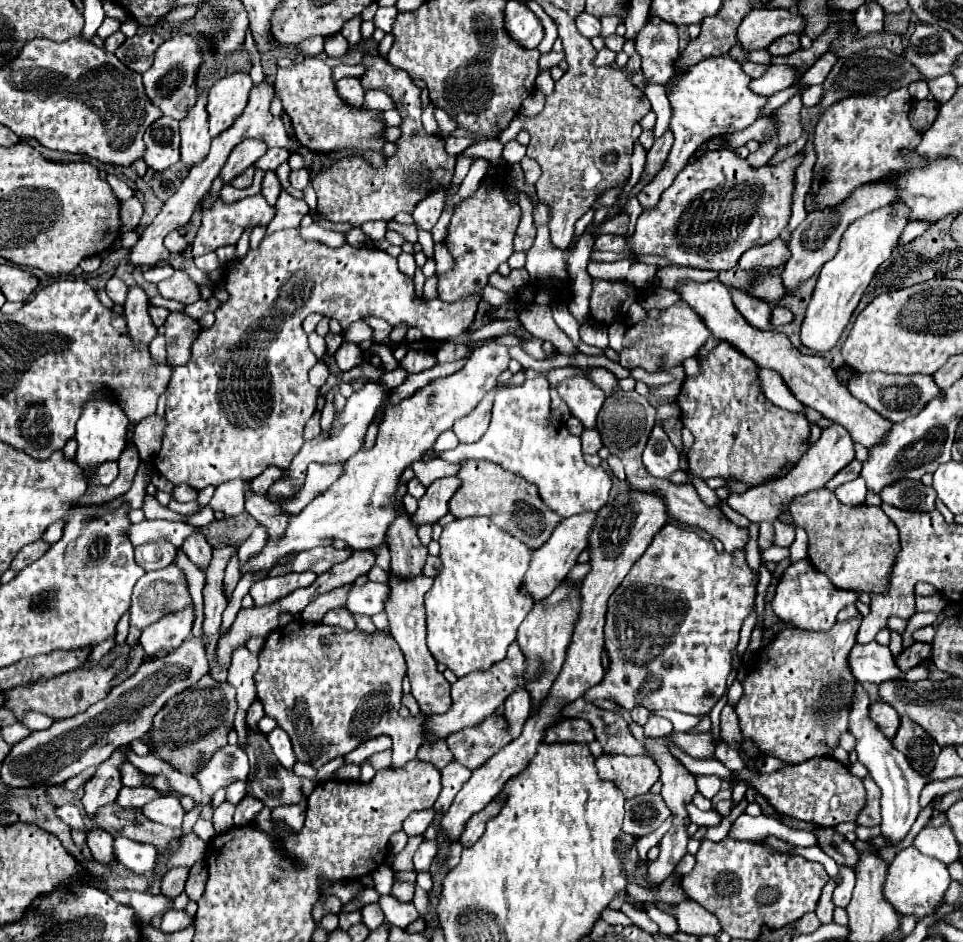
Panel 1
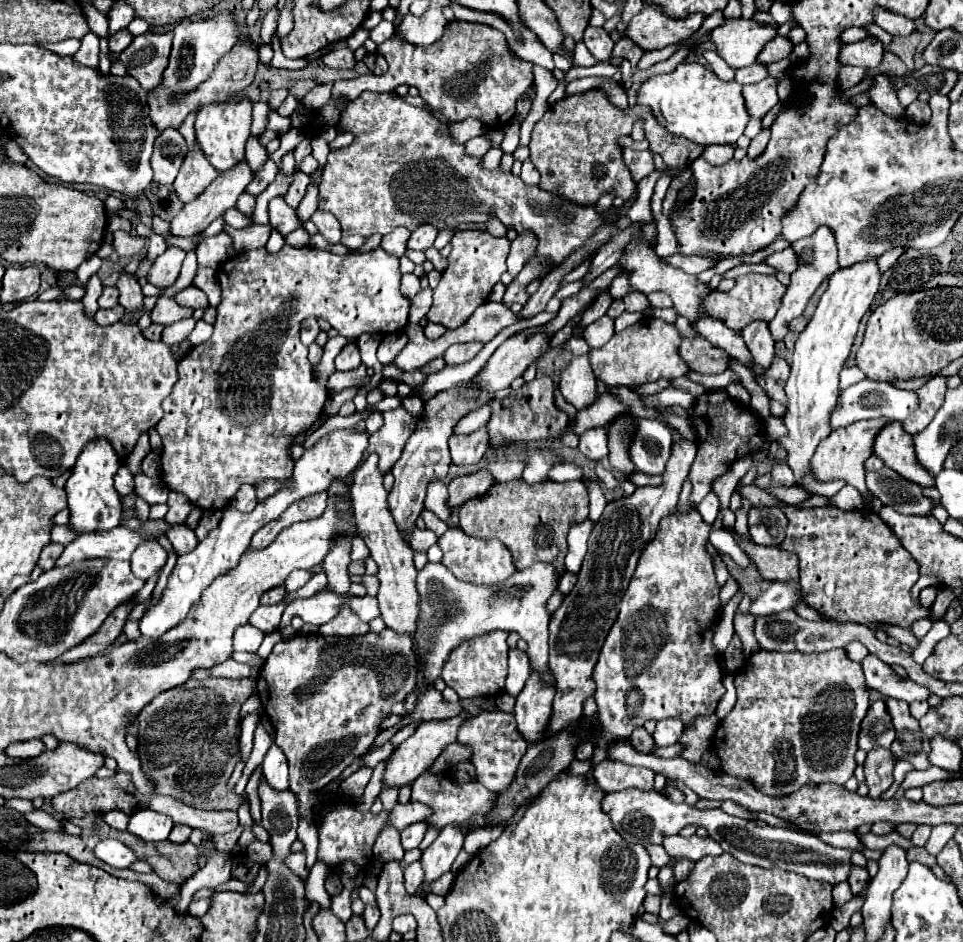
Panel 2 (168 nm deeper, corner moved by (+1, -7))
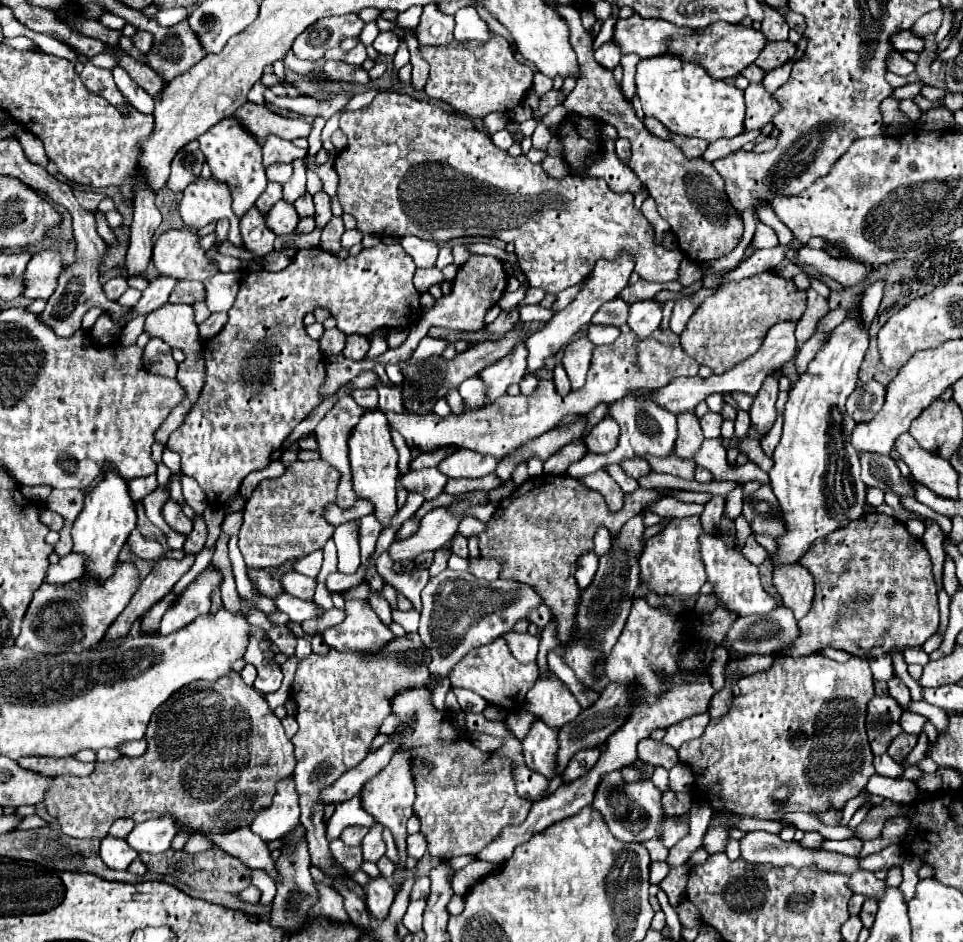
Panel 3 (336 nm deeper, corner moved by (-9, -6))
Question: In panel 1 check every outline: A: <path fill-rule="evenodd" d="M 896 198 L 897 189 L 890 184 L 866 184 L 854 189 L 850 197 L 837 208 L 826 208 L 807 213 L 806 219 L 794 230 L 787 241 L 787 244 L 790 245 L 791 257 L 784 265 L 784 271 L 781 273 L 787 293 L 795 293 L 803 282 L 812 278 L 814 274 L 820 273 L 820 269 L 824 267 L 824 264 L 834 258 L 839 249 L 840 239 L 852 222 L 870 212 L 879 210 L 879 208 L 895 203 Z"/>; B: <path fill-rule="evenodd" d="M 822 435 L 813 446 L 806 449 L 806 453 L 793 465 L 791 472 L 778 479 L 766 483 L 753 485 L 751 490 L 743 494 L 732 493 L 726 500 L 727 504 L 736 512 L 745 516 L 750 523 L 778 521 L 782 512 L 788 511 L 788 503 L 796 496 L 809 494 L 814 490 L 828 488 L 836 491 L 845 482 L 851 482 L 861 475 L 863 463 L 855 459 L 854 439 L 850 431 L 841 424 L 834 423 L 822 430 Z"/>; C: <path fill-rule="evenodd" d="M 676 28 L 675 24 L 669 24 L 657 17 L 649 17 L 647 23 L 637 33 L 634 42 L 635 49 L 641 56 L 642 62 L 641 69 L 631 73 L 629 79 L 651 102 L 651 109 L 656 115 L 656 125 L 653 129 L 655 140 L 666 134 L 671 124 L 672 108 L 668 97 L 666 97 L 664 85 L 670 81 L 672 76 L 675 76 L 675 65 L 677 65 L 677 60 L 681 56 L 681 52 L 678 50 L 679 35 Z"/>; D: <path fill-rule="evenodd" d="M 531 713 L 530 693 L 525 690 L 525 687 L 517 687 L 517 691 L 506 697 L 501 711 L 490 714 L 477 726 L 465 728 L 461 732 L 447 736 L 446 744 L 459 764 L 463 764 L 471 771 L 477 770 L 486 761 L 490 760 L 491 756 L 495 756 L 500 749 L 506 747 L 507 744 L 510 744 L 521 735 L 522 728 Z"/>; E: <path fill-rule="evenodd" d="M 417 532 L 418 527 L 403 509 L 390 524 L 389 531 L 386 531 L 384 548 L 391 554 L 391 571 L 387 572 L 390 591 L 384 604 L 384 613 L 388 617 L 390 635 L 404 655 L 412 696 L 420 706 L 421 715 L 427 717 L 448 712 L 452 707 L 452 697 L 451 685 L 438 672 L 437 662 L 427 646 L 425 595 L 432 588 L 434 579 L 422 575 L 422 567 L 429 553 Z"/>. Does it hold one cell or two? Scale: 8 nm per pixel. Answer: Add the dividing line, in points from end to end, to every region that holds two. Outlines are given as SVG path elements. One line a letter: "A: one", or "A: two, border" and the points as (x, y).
A: one
B: two, border (855, 459), (852, 459), (840, 469), (824, 485), (825, 487)
C: two, border (641, 68), (641, 72), (647, 81), (663, 86)
D: two, border (501, 711), (507, 723), (506, 729), (514, 739)
E: two, border (391, 570), (398, 577), (410, 578), (421, 575)

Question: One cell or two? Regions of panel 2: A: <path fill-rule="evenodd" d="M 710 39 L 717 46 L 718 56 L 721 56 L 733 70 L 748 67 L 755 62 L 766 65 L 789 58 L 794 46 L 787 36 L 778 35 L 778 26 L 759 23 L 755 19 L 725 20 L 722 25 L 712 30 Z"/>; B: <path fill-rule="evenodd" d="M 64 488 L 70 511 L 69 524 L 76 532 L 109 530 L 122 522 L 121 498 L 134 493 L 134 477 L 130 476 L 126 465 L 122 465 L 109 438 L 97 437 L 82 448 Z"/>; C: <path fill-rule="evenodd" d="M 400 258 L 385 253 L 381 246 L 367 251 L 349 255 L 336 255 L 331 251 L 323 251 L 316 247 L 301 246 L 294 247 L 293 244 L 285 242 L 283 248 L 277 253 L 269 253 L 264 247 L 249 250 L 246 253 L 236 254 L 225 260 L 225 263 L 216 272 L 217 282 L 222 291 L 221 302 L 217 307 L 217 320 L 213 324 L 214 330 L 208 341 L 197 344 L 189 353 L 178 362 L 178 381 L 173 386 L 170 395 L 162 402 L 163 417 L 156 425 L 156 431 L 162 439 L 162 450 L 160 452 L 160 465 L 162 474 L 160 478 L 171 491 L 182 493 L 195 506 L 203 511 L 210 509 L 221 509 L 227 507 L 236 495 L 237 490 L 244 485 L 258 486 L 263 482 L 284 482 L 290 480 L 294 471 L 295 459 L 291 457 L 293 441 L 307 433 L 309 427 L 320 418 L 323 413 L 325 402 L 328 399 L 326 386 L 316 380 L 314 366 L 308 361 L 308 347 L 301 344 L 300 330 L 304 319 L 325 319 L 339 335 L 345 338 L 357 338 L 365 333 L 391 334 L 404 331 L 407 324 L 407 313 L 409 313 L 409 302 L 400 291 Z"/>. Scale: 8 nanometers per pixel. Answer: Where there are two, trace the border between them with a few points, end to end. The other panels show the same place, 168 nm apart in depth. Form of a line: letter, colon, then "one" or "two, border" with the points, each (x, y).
A: two, border (777, 35), (762, 48), (756, 57), (756, 61)
B: two, border (122, 465), (113, 476), (113, 488), (121, 497)
C: one

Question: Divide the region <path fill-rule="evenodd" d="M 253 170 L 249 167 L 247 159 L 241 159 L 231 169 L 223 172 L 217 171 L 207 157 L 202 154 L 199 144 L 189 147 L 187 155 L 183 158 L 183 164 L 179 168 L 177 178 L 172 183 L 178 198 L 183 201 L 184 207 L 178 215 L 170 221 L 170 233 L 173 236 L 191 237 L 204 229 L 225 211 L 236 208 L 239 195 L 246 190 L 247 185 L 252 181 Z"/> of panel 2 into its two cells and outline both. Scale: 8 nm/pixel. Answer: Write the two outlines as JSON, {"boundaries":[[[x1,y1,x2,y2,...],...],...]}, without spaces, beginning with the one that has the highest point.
{"boundaries":[[[195,143,193,147,189,147,187,155,183,158,183,164,172,186,178,198,186,204,201,195,202,191,219,176,219,172,202,154,199,144]],[[241,159,231,169,219,172,219,176,212,181,201,195,198,195,193,201,184,204,178,215,170,221,170,233,173,236,191,237,204,229,217,217,223,215,225,211,236,208,239,195,246,190,247,185,252,181,254,176,253,170,249,167,247,159]]]}

